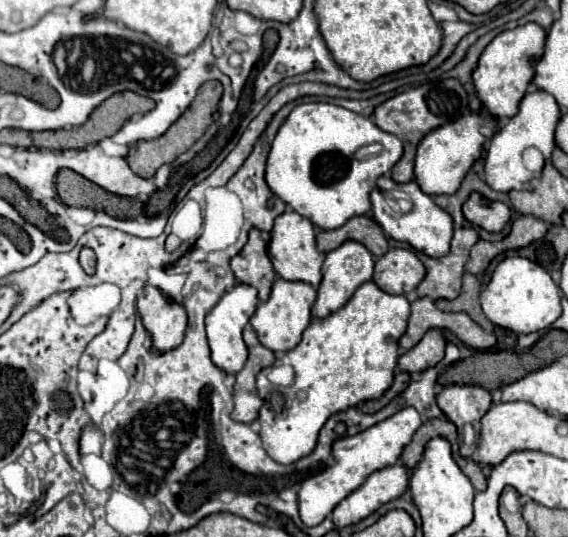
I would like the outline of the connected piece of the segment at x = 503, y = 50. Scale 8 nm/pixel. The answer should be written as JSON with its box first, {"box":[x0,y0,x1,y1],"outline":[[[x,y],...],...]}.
{"box":[472,23,546,121],"outline":[[[526,23],[516,29],[502,31],[482,51],[478,65],[472,71],[472,83],[476,87],[476,93],[482,101],[482,105],[488,109],[488,113],[492,117],[506,121],[512,115],[516,115],[520,99],[524,97],[526,87],[534,77],[532,63],[534,63],[534,59],[538,59],[544,53],[544,39],[546,39],[546,33],[540,25]]]}

